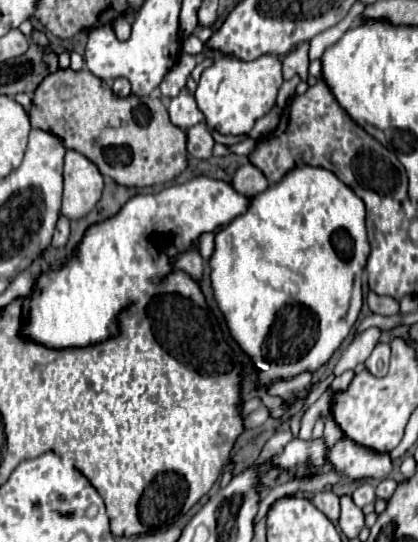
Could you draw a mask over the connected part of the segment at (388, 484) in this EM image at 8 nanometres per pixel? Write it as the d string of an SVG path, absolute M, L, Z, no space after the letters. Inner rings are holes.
M382 479L378 485L376 485L376 497L380 497L380 499L390 499L392 497L392 493L394 493L394 489L396 489L396 481L392 481L392 479Z

